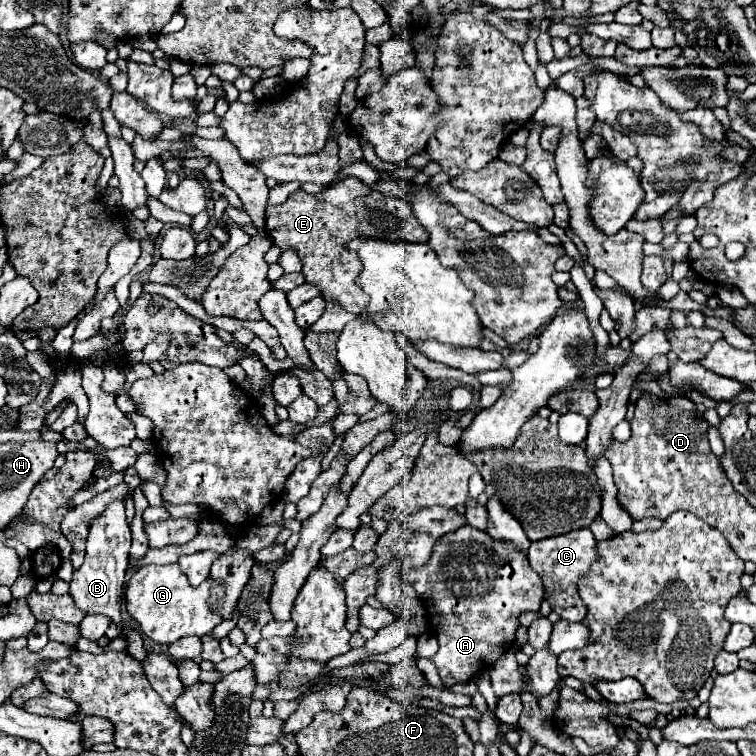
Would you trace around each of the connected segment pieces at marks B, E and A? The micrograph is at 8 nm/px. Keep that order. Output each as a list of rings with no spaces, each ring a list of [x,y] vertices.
[[[116,500],[106,510],[90,522],[88,538],[86,538],[86,558],[78,570],[74,570],[74,578],[70,582],[70,596],[74,604],[88,614],[104,614],[112,618],[118,626],[122,626],[120,604],[124,592],[124,576],[128,568],[128,550],[132,544],[130,526],[124,514],[124,502]]]
[[[346,178],[336,186],[320,192],[306,194],[296,190],[280,206],[266,208],[266,232],[272,238],[272,244],[280,250],[296,250],[304,268],[302,274],[306,282],[320,288],[324,300],[340,304],[352,314],[362,314],[368,304],[362,288],[354,284],[360,274],[360,258],[346,250],[344,244],[352,238],[380,238],[380,240],[406,240],[406,242],[428,242],[428,232],[414,218],[412,206],[408,200],[386,198],[374,192],[370,186],[358,178]]]
[[[462,526],[446,536],[442,536],[432,550],[430,560],[404,576],[408,584],[414,586],[416,592],[422,594],[422,602],[428,614],[428,622],[434,628],[438,636],[440,650],[432,656],[432,662],[436,664],[440,678],[450,688],[458,682],[472,680],[484,664],[496,662],[506,650],[514,644],[516,628],[520,626],[520,614],[522,612],[538,612],[540,602],[544,600],[544,588],[540,576],[530,568],[526,552],[514,550],[510,542],[498,542],[496,538],[490,538],[488,532],[474,530],[472,526]]]

